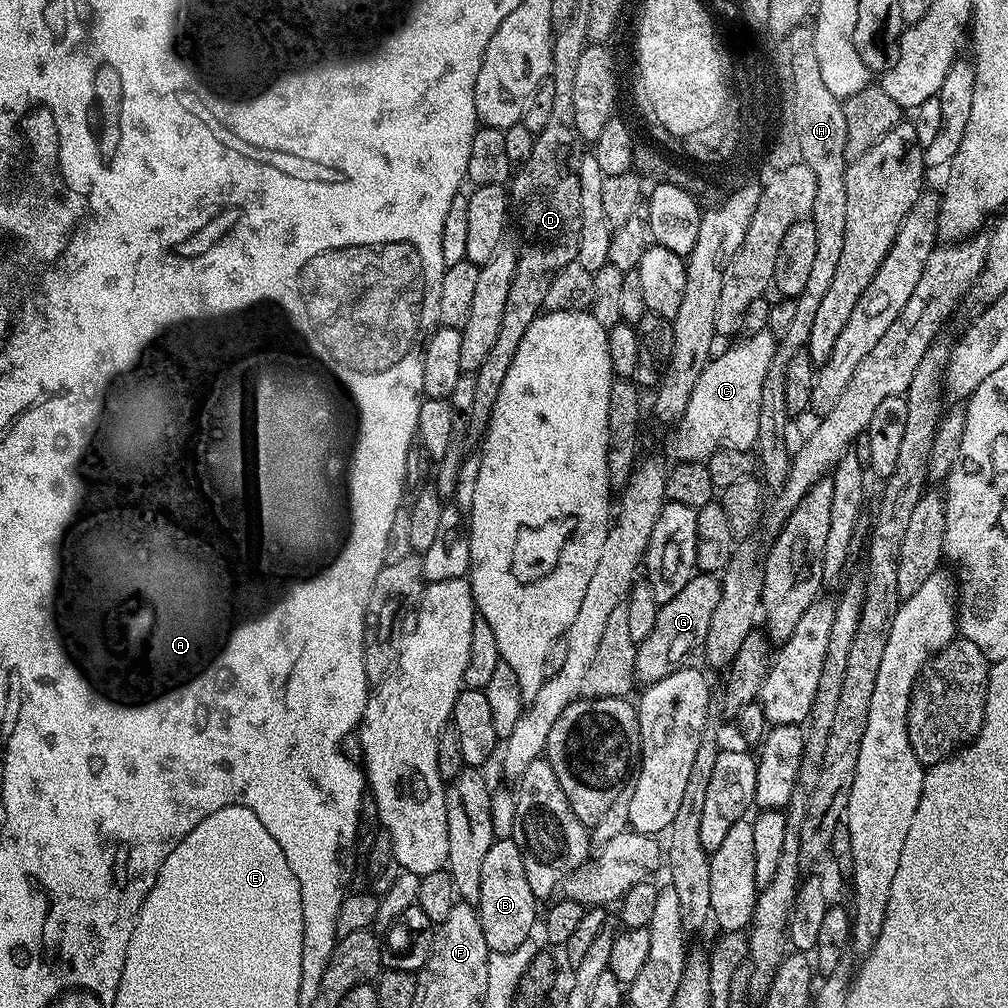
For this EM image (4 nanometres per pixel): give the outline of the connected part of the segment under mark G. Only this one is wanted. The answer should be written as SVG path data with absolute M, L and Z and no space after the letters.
M700 572L692 577L686 586L670 602L660 605L658 618L654 618L654 630L646 634L646 638L636 646L637 658L634 661L635 679L647 686L666 678L685 663L684 660L692 651L703 645L710 630L710 618L714 618L714 610L718 610L718 598L722 598L722 583L719 575Z

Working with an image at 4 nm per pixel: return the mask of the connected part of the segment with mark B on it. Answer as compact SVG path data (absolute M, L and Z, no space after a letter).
M511 838L493 839L486 858L482 861L482 886L478 889L478 911L482 922L482 935L486 938L489 952L509 952L522 946L533 935L532 927L537 927L538 901L530 882L526 878L526 866L522 850Z

